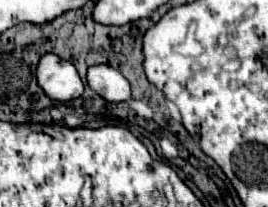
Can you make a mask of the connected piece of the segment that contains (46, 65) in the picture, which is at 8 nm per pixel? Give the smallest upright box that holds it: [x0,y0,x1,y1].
[37,54,83,102]

